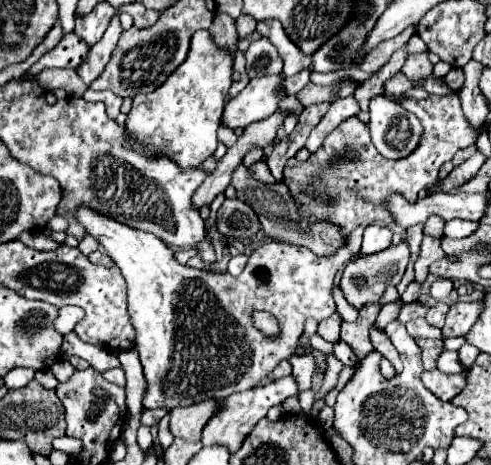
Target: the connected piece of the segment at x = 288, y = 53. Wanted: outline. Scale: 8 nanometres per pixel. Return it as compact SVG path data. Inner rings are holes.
M278 20L257 22L256 32L260 36L266 36L280 50L280 54L284 58L284 74L286 76L294 76L300 70L310 66L310 56L302 56L302 52L298 52L298 48L294 48L294 42L290 42L290 38L284 36ZM270 28L272 28L272 32L270 32Z

